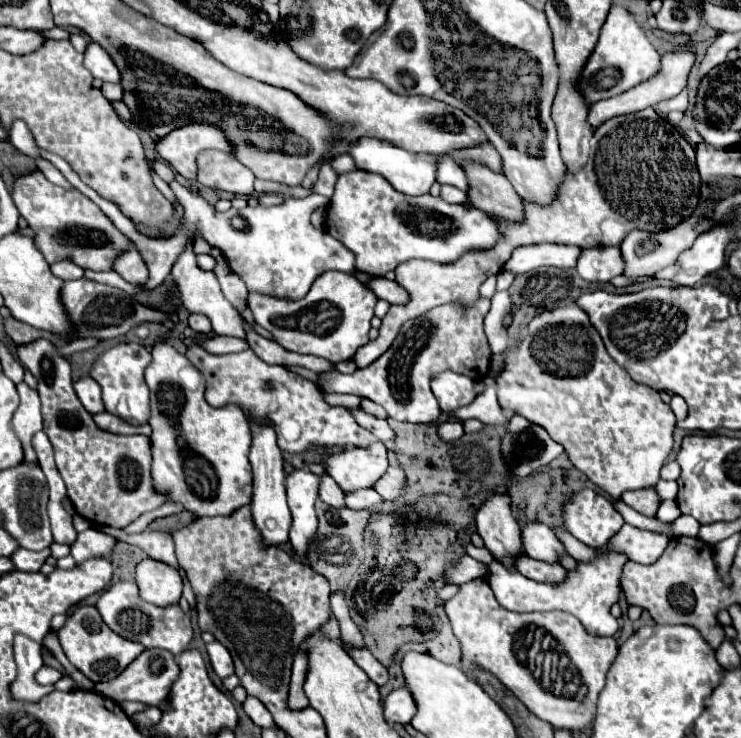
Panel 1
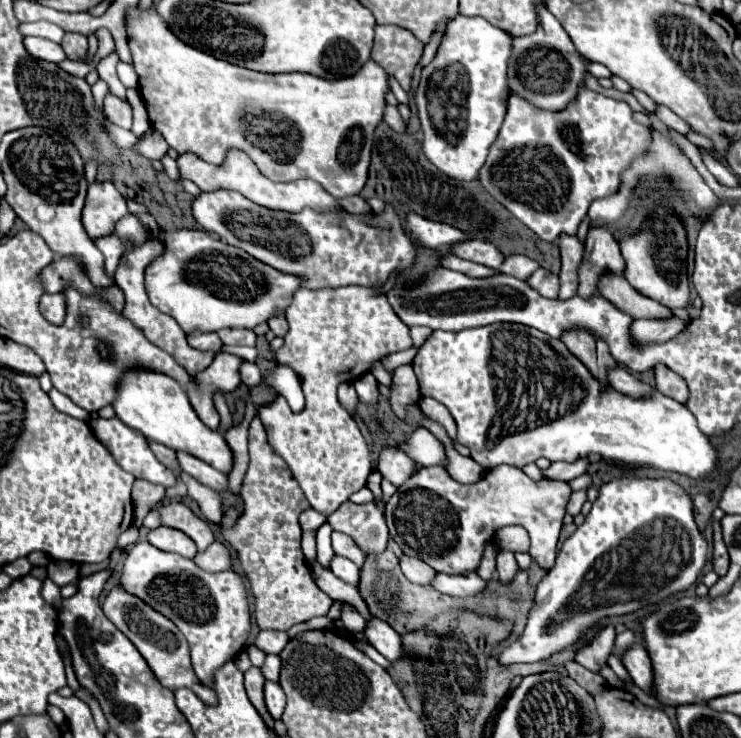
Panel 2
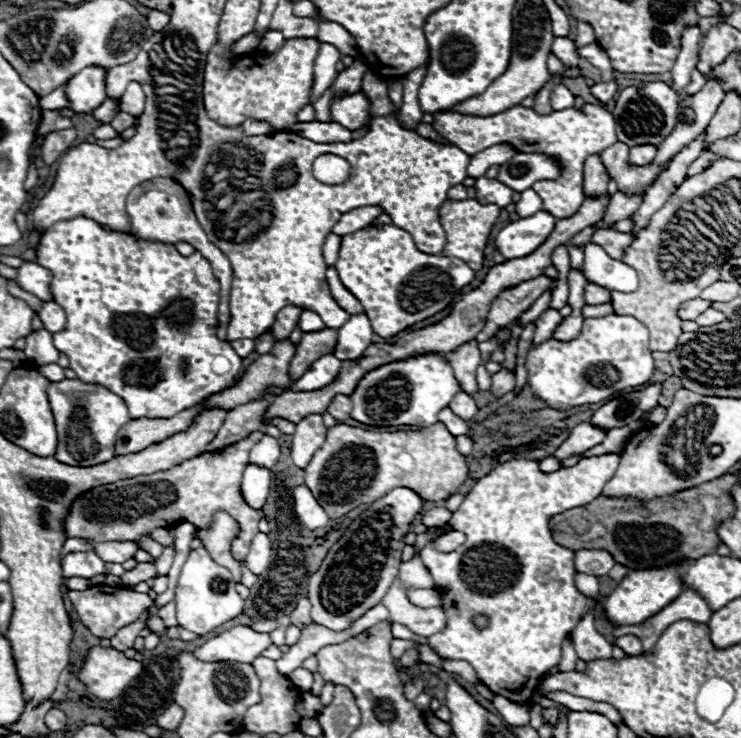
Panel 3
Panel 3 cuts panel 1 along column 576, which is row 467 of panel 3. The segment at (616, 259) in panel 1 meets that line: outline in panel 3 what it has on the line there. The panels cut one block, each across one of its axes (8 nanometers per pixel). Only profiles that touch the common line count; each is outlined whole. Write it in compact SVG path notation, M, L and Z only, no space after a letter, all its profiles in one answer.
M264 434L264 438L252 448L250 452L250 464L258 464L264 468L272 468L280 458L280 446L278 440Z

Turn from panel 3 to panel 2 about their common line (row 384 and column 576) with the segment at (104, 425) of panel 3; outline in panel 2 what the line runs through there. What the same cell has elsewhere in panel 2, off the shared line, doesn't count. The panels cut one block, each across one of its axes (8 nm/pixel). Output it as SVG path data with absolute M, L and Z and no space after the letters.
M544 4L538 6L538 20L540 20L540 24L538 24L538 30L534 34L514 38L514 42L512 42L512 58L508 62L508 90L510 90L510 94L518 94L518 82L520 82L526 90L530 90L530 92L534 92L534 94L540 96L540 98L524 98L532 106L536 106L536 108L548 108L548 106L552 106L552 110L564 110L570 102L576 100L578 88L584 86L584 78L588 74L588 70L586 70L588 60L574 48L570 36L566 34L566 30L548 12L548 8Z

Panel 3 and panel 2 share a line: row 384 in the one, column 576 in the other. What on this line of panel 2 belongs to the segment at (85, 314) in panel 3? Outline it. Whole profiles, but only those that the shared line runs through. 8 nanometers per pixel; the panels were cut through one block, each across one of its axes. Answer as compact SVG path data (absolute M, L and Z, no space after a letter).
M580 88L578 98L560 112L538 110L528 106L522 98L512 96L504 124L498 138L490 146L488 160L480 168L480 184L486 192L500 202L516 220L528 226L538 238L552 242L562 232L576 234L578 224L588 212L588 206L596 198L610 196L620 186L620 174L630 162L642 154L650 144L650 132L638 124L632 116L632 108L622 100L606 98L588 88Z

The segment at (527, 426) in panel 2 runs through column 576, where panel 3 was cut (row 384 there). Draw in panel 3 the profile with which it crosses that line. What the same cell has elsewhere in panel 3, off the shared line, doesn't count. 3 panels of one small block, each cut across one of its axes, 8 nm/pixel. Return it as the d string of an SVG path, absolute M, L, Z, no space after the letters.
M424 354L404 362L392 362L368 372L354 394L350 396L354 408L352 418L370 426L418 426L426 428L438 422L438 412L450 404L460 392L450 364L440 354Z

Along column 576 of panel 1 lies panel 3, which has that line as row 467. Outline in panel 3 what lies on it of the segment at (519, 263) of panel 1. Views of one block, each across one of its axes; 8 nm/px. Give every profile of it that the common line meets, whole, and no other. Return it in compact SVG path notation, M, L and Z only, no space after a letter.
M248 464L246 472L244 472L244 480L240 484L240 492L242 492L242 498L246 500L246 504L250 504L250 508L262 510L262 506L266 504L268 492L270 492L270 482L272 482L270 470Z

